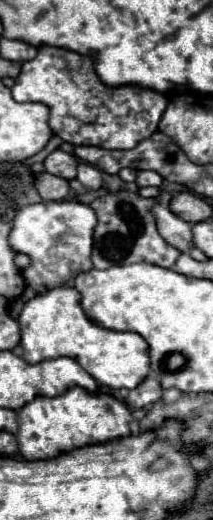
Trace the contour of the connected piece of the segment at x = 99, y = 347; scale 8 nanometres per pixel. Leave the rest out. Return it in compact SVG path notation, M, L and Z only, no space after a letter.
M53 288L47 294L29 300L19 316L19 326L23 360L29 364L67 356L79 362L99 384L113 390L131 390L149 374L149 346L145 338L137 332L107 330L91 322L79 304L79 292L75 288Z

